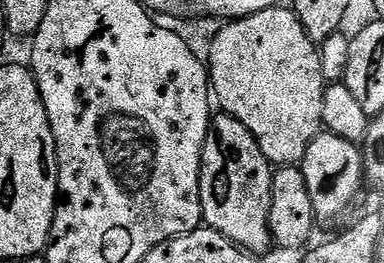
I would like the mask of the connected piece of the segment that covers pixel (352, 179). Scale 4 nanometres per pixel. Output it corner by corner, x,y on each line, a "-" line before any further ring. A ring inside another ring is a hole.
319,133
304,153
300,164
304,181
308,181
308,197
312,197
315,220
338,219
354,203
358,190
364,187
362,152
344,137

